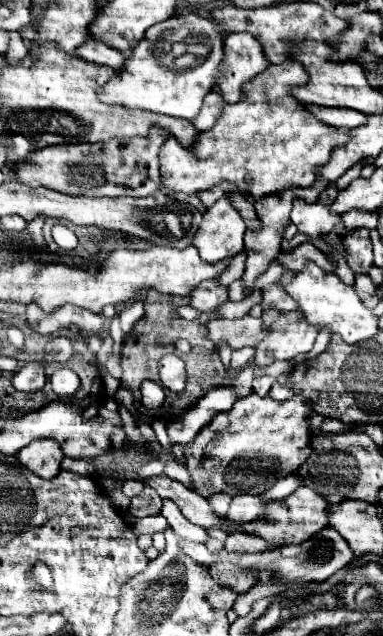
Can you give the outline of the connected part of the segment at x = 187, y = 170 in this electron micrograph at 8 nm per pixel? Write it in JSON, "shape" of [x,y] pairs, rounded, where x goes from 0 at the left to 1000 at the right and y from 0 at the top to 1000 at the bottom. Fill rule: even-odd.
{"shape":[[[752,93],[736,99],[734,105],[705,105],[705,108],[715,108],[710,112],[715,127],[726,127],[721,124],[726,118],[731,118],[731,127],[710,131],[705,112],[679,118],[684,131],[674,131],[674,124],[663,124],[668,140],[658,146],[642,146],[642,153],[627,162],[585,165],[574,184],[564,187],[564,197],[554,203],[522,209],[512,228],[480,231],[454,215],[439,215],[428,222],[428,228],[418,234],[418,294],[423,297],[433,297],[444,303],[470,300],[470,303],[507,307],[517,300],[533,300],[533,297],[569,291],[574,285],[606,285],[632,303],[648,303],[663,313],[679,313],[679,310],[731,303],[731,300],[757,297],[757,294],[809,294],[820,288],[825,263],[846,259],[856,253],[867,234],[877,228],[888,228],[893,222],[903,222],[903,215],[914,209],[909,209],[909,203],[883,203],[883,200],[836,193],[809,175],[799,175],[757,149],[762,137],[799,131],[799,112],[789,108],[789,102],[778,102],[778,96]],[[642,278],[658,281],[658,291],[637,288]]]}

